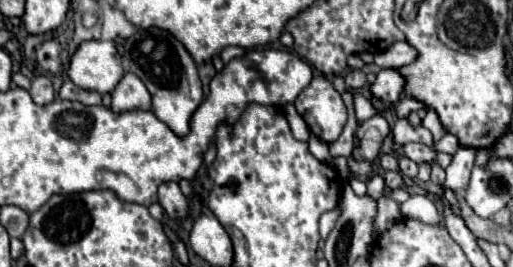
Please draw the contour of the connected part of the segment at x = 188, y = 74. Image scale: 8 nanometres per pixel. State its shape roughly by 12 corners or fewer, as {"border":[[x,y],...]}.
{"border":[[165,30],[125,42],[153,114],[177,136],[203,100],[197,66]]}

